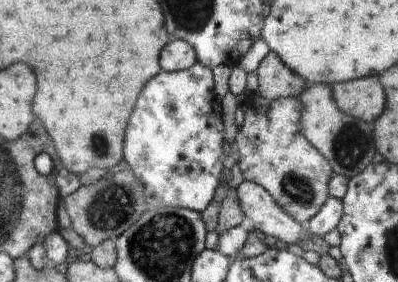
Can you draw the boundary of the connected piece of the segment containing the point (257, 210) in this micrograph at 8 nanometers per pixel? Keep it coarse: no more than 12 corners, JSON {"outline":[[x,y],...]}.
{"outline":[[262,186],[235,188],[262,236],[328,254],[323,237],[295,222]]}

